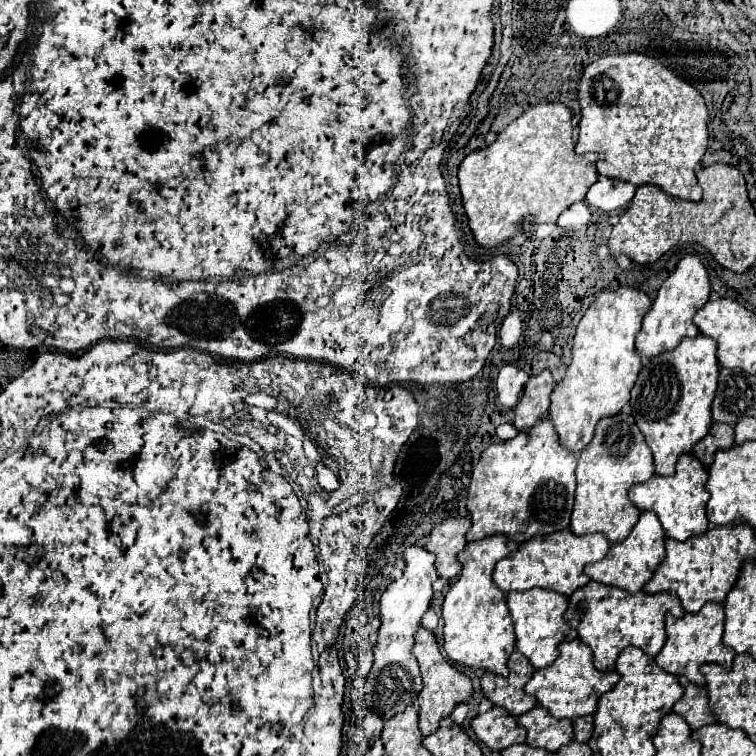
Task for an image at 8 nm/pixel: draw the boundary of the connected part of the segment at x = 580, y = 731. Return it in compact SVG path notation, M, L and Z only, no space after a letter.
M580 716L574 720L574 740L576 742L588 742L590 736L592 736L592 728L594 728L594 722L592 722L592 716Z

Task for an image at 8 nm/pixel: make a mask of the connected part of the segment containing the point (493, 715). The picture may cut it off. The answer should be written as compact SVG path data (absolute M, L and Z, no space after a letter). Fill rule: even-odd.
M500 706L478 714L472 720L472 730L488 748L504 750L516 742L526 740L526 730L516 724L516 718Z

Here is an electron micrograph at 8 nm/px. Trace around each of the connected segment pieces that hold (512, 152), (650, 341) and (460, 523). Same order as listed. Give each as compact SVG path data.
M540 104L524 112L506 130L502 130L494 144L484 150L476 150L462 160L458 168L460 194L468 216L468 226L478 246L494 248L516 234L534 230L538 224L554 224L570 204L584 200L588 188L598 180L596 162L604 156L597 153L578 155L574 152L574 144L572 112L564 104Z
M696 254L684 256L674 272L664 280L664 284L658 290L658 296L642 320L642 328L636 336L636 350L640 356L656 356L658 352L666 352L670 348L676 348L684 336L694 336L698 334L698 326L692 324L692 316L698 308L702 308L708 302L710 296L710 280L704 264Z
M469 517L448 518L430 532L426 550L436 554L436 570L442 578L454 580L460 574L462 564L456 554L466 546L466 532L471 525Z

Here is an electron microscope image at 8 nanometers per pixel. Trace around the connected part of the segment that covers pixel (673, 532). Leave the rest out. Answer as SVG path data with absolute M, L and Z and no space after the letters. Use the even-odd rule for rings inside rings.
M684 452L678 458L676 472L672 476L654 474L650 480L646 480L642 484L634 484L628 492L628 496L636 508L650 510L660 518L668 538L686 540L690 536L696 536L696 534L702 534L708 530L708 518L706 518L708 492L706 492L704 484L706 484L704 464L696 456L692 456L692 452Z

